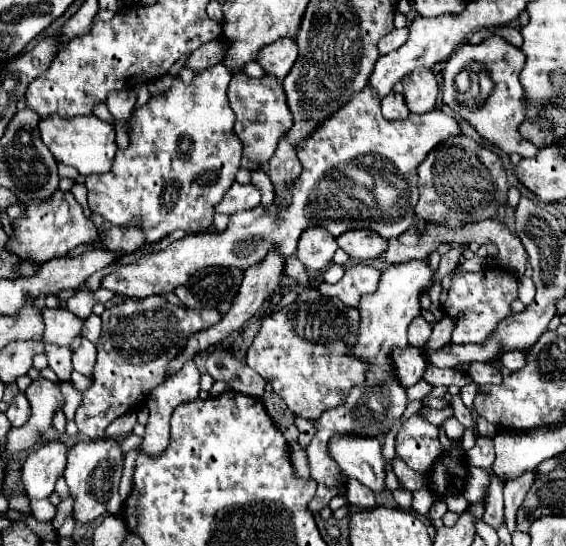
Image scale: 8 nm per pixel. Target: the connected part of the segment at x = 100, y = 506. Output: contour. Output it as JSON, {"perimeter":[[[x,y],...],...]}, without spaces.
{"perimeter":[[[96,439],[96,441],[78,441],[68,451],[68,467],[64,479],[70,487],[70,497],[74,499],[74,519],[80,523],[90,523],[110,511],[112,515],[122,509],[122,497],[118,495],[118,483],[122,477],[124,455],[116,439]]]}

